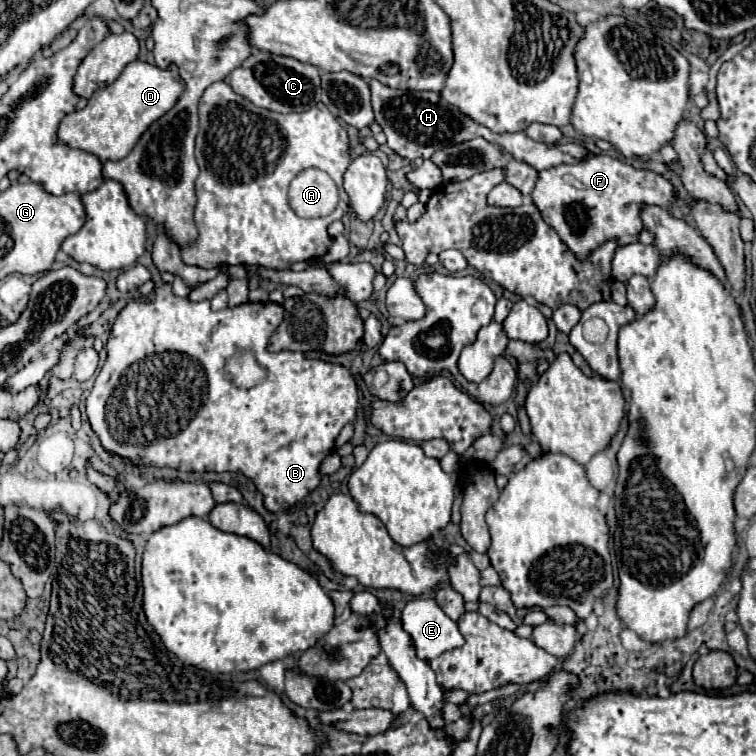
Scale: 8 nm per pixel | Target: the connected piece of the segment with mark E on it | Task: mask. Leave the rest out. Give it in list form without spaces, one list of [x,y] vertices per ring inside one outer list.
[[[433,598],[409,600],[401,612],[401,626],[411,636],[417,656],[425,662],[465,644],[457,624]]]

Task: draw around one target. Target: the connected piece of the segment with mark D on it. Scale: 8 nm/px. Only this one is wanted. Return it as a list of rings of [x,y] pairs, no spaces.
[[[131,62],[123,70],[123,74],[103,90],[97,90],[89,104],[83,110],[75,110],[67,114],[57,130],[57,138],[61,144],[95,154],[101,162],[121,160],[131,148],[137,144],[139,136],[167,110],[175,106],[183,92],[181,78],[175,66],[161,70],[147,62]]]

